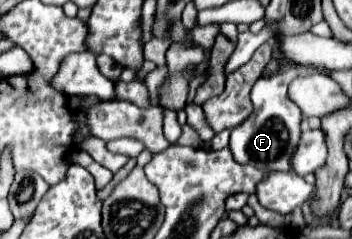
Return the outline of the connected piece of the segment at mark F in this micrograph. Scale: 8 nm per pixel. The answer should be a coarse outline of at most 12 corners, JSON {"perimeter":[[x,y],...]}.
{"perimeter":[[296,67],[260,77],[254,111],[234,127],[238,163],[290,171],[302,113],[286,87]]}

